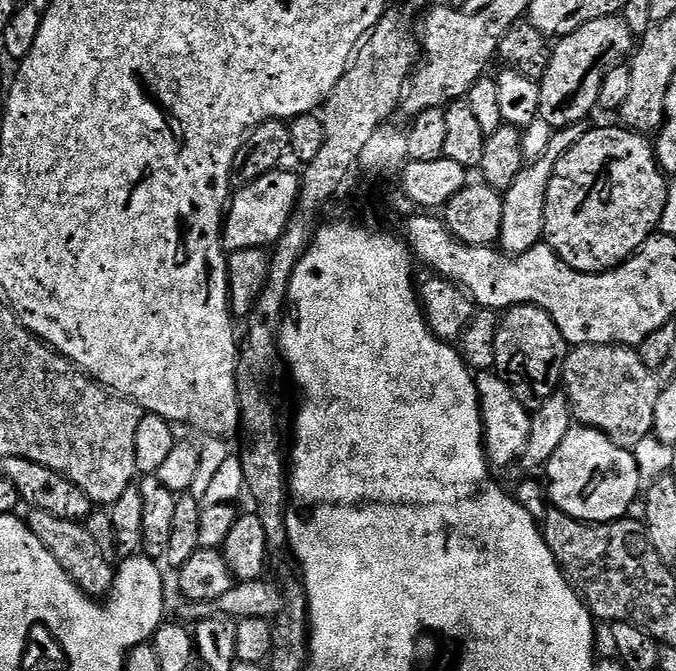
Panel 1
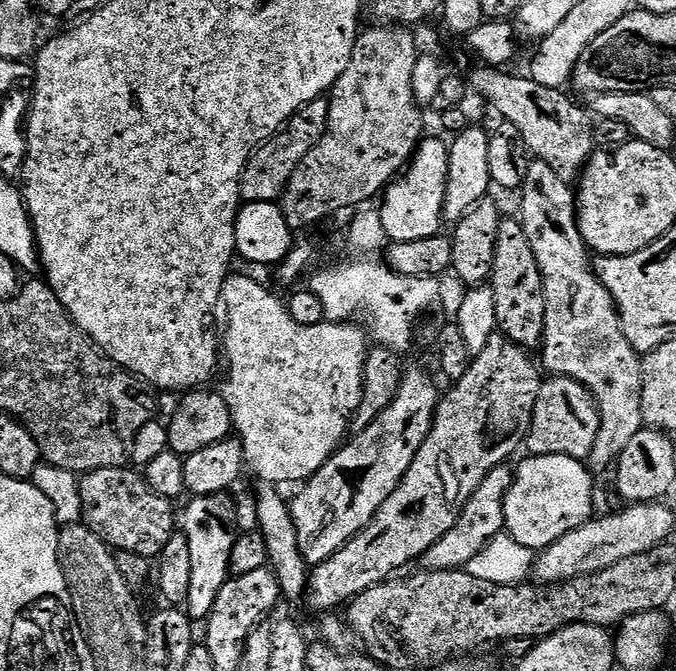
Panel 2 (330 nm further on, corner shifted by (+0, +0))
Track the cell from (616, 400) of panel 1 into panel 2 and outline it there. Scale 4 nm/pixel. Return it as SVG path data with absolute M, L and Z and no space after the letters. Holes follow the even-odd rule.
M552 376L540 385L526 448L534 456L569 456L584 462L592 455L599 429L600 411L591 390L565 376Z

